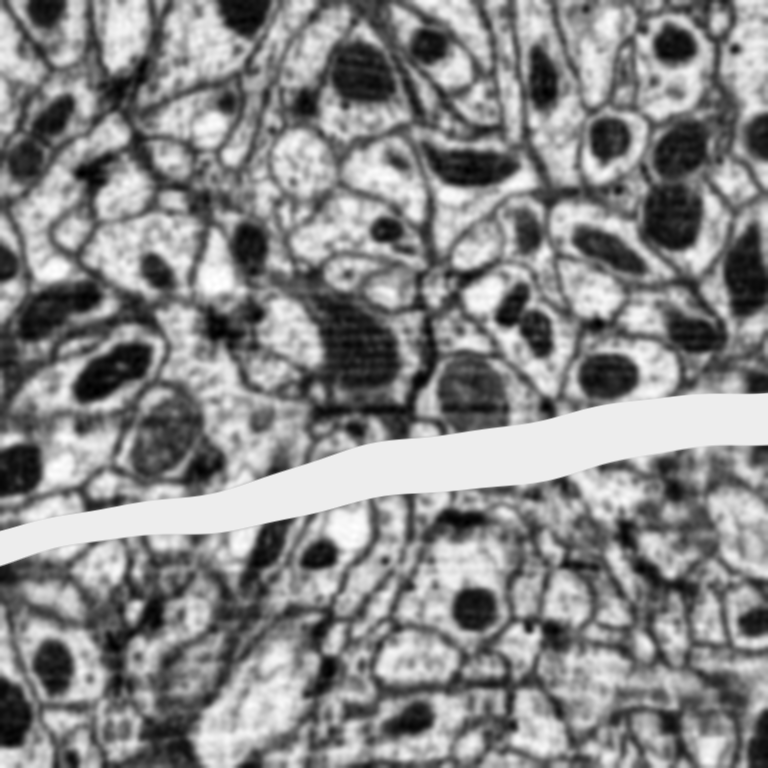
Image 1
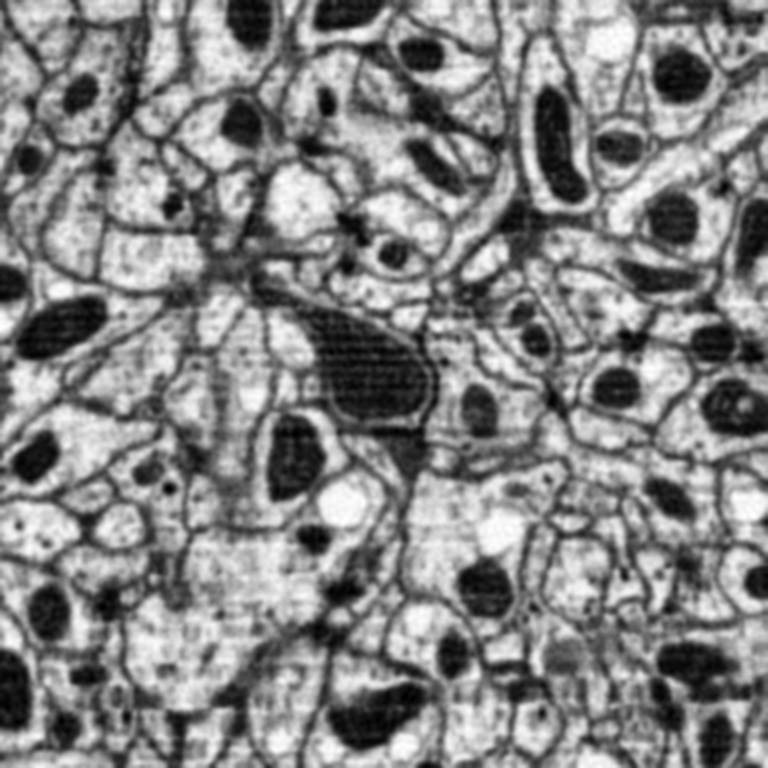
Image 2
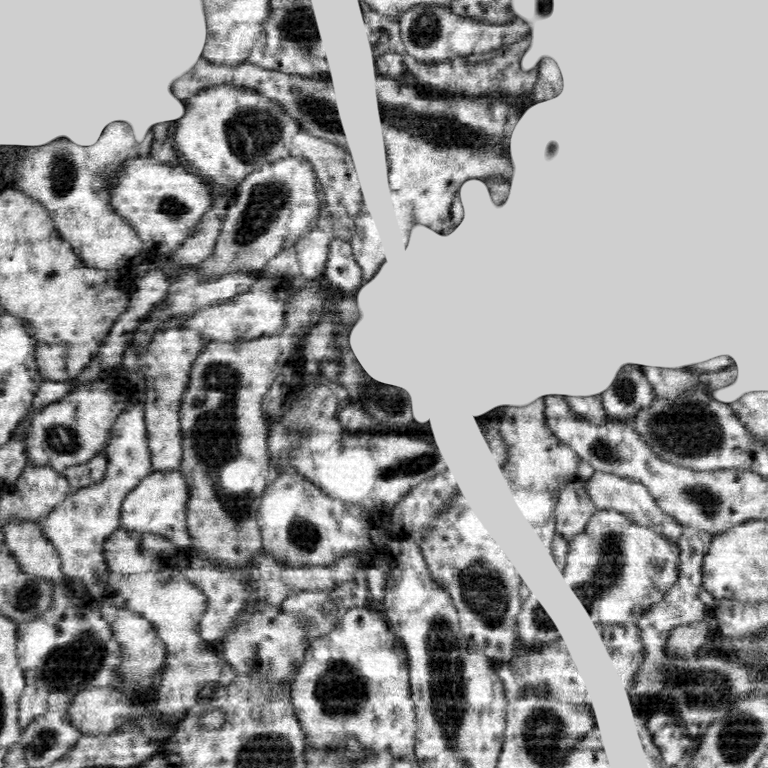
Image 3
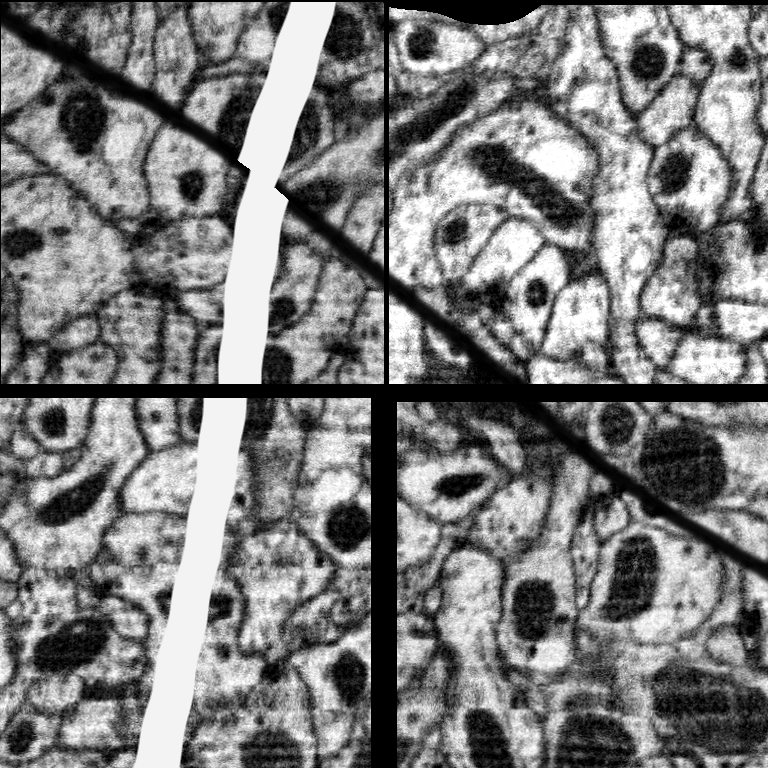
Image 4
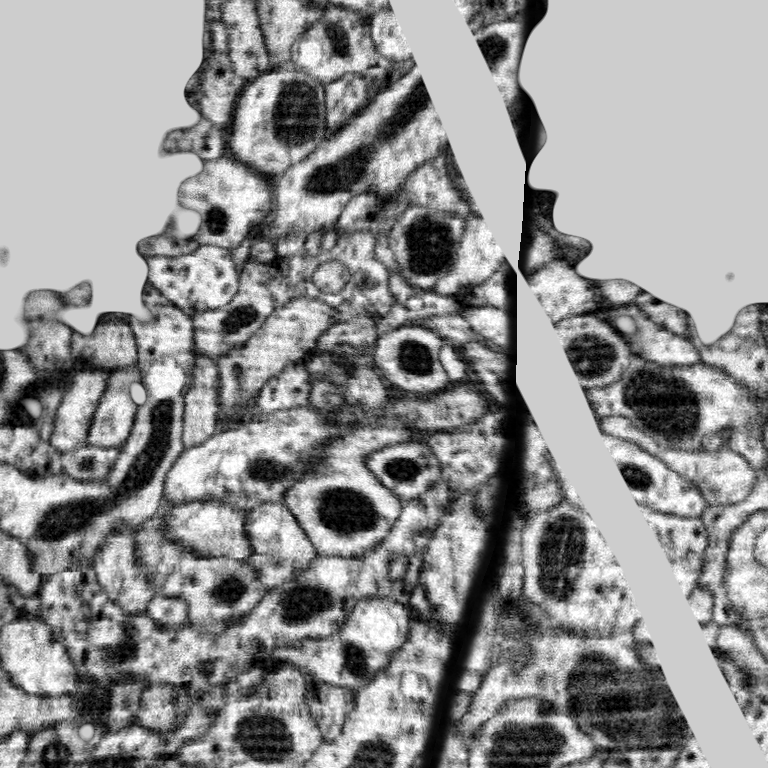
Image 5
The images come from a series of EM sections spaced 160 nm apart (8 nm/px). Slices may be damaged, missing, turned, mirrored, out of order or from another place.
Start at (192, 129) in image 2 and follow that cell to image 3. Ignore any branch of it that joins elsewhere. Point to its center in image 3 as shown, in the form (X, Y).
(227, 131)

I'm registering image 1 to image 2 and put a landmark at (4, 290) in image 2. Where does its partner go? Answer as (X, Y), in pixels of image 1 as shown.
(0, 267)

